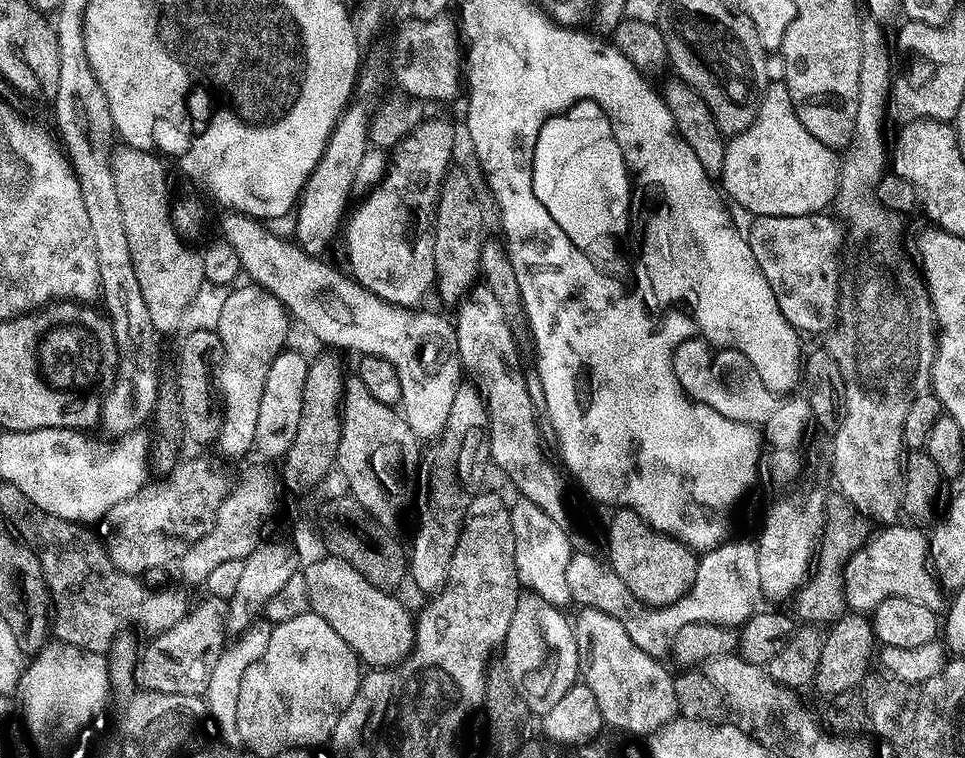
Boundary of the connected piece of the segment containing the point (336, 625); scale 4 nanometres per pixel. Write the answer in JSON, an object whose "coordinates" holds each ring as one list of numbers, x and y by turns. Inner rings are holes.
{"coordinates":[[331,554,312,564,304,572,304,588,308,591,307,607,318,618,330,622,330,627,342,637,342,642,356,651,369,669,392,670,403,665,412,655,416,643,414,616,390,594,369,586,342,558],[369,664,369,665,368,665]]}

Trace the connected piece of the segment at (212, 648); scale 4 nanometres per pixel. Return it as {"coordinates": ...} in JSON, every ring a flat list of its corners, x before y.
{"coordinates":[[209,599,209,604,200,604,188,611,170,630,151,637,147,641,148,649,139,653,136,661,136,686,146,692,160,692,169,698,187,698,207,693,212,672,221,663,226,637,226,604,223,599]]}

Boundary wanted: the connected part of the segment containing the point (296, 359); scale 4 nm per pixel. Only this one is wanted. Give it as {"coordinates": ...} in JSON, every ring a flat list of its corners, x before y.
{"coordinates":[[281,350,277,354,266,375,265,390,262,392,262,402,259,403,258,424,254,429,255,451,260,451,268,460,279,461,284,458,294,442,298,422,301,421,303,387,310,375,307,358,300,352,288,351]]}

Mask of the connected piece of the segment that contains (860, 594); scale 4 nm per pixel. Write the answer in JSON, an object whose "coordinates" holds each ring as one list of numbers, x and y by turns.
{"coordinates":[[895,524,883,527,880,534,865,541,845,562,842,571,842,598,845,605,851,607,849,608,851,611,858,614,875,611,882,601,886,601,890,597,912,597,912,600,921,604,929,606,934,604,934,586,936,587,936,584,933,577,928,575,927,535,916,529,919,527,905,525]]}

